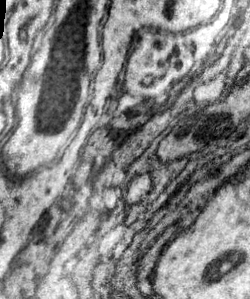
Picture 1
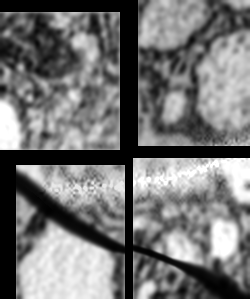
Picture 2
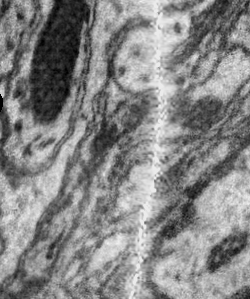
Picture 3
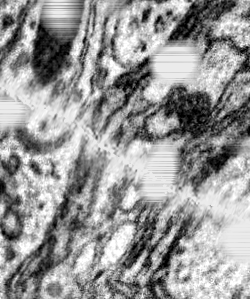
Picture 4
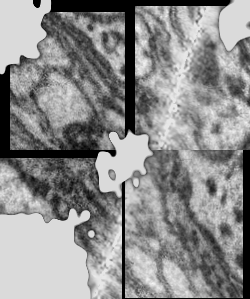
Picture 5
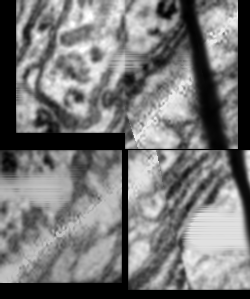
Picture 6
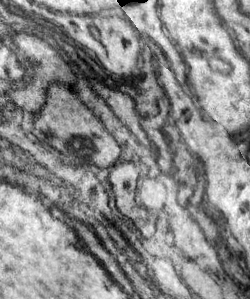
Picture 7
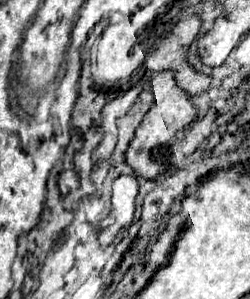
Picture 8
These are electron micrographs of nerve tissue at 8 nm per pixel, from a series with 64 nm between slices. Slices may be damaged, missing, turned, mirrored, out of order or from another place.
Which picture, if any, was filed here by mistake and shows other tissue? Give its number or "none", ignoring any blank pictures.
2

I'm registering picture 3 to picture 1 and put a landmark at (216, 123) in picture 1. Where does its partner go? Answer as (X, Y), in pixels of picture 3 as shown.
(211, 103)

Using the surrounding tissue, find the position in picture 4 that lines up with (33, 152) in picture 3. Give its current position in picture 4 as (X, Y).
(52, 132)

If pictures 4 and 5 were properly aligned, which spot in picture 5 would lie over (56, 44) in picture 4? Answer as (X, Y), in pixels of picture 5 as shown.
(197, 72)

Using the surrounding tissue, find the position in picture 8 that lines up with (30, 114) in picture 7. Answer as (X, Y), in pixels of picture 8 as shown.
(204, 92)

